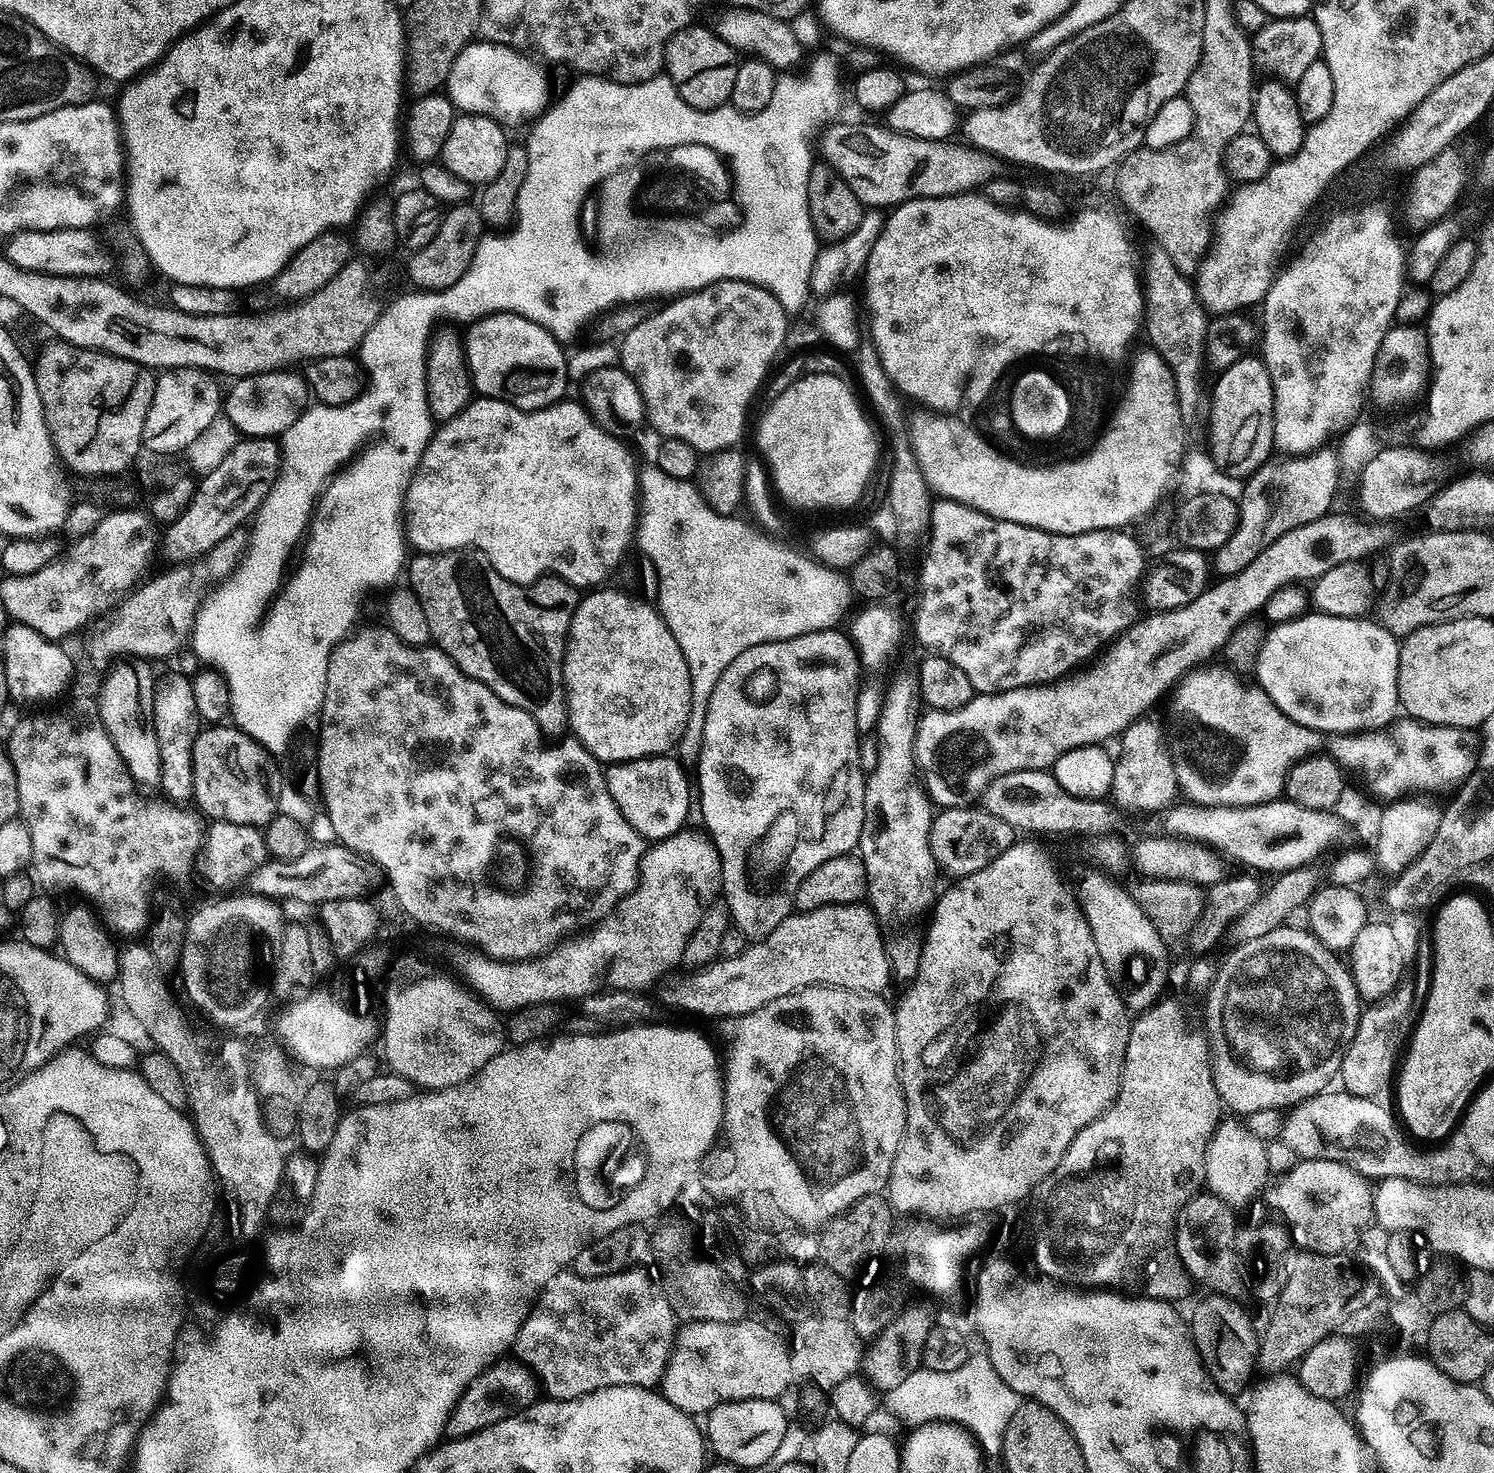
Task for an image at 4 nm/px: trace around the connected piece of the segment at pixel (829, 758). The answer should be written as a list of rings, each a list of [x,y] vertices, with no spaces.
[[[835,627],[823,628],[821,632],[798,634],[798,638],[766,642],[762,646],[750,646],[750,650],[742,650],[742,654],[738,654],[738,658],[734,658],[734,662],[730,662],[730,666],[722,670],[722,678],[718,678],[718,686],[714,686],[714,694],[710,694],[710,702],[706,706],[700,759],[694,764],[698,808],[700,804],[700,816],[705,824],[703,827],[706,829],[708,839],[716,847],[716,854],[720,859],[720,892],[722,896],[724,894],[726,900],[724,904],[729,912],[729,919],[733,927],[742,930],[746,938],[759,938],[770,934],[780,922],[792,914],[802,878],[806,878],[810,870],[818,870],[822,862],[830,862],[830,858],[849,855],[860,842],[866,772],[865,769],[860,769],[860,756],[856,753],[862,736],[861,729],[856,726],[858,657],[849,637],[845,633],[843,636],[836,631],[838,630]]]

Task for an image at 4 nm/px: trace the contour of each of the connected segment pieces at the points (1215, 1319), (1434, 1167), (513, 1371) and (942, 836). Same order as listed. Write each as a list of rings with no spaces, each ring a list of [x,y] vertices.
[[[1208,1294],[1205,1297],[1193,1310],[1192,1320],[1190,1316],[1192,1341],[1196,1343],[1201,1364],[1217,1388],[1236,1398],[1256,1372],[1256,1352],[1260,1348],[1258,1328],[1252,1325],[1247,1310],[1238,1301],[1232,1300],[1231,1295]]]
[[[1343,1090],[1332,1091],[1311,1096],[1283,1121],[1282,1138],[1294,1148],[1300,1160],[1333,1160],[1349,1164],[1372,1182],[1397,1176],[1422,1185],[1467,1184],[1475,1177],[1472,1175],[1478,1169],[1478,1161],[1467,1147],[1457,1143],[1449,1148],[1433,1147],[1436,1148],[1433,1152],[1419,1152],[1404,1141],[1405,1133],[1397,1117],[1393,1113],[1392,1117],[1379,1104],[1379,1099],[1355,1096]]]
[[[504,1363],[493,1364],[491,1368],[478,1374],[478,1378],[470,1382],[470,1386],[466,1386],[466,1390],[448,1415],[444,1430],[449,1437],[459,1438],[481,1432],[486,1430],[486,1426],[494,1426],[494,1422],[502,1422],[511,1416],[527,1413],[528,1407],[537,1403],[538,1384],[532,1373],[519,1363]]]
[[[982,806],[946,808],[937,811],[930,826],[930,850],[941,873],[949,872],[952,878],[969,876],[994,862],[998,854],[1017,843],[1017,829],[1010,827],[1002,818],[994,818]]]

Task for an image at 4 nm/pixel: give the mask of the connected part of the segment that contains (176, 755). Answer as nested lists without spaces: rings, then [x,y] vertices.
[[[172,676],[156,689],[154,698],[154,730],[158,734],[158,754],[160,755],[159,791],[169,796],[169,801],[180,806],[193,803],[194,772],[192,770],[192,746],[202,721],[196,715],[194,690],[191,681],[180,676]]]

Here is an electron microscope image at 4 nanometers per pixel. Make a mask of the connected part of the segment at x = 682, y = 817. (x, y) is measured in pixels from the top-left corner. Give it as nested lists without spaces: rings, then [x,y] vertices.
[[[671,755],[647,756],[641,760],[627,760],[624,764],[610,764],[604,768],[604,781],[606,790],[610,790],[610,798],[614,798],[614,806],[622,810],[622,818],[638,830],[638,834],[644,837],[645,841],[655,842],[664,840],[667,836],[673,836],[675,832],[681,831],[688,820],[688,807],[693,807],[694,792],[690,787],[690,776],[683,772],[681,761]]]

